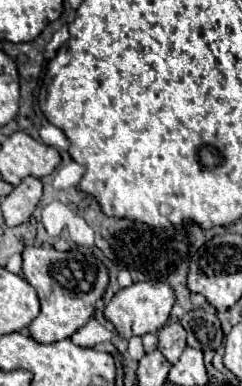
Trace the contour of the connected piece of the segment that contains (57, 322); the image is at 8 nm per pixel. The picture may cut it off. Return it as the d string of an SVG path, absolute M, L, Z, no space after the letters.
M28 246L22 252L24 278L36 288L42 312L30 324L30 336L36 342L50 344L58 340L72 338L94 314L96 302L104 296L110 282L110 272L102 260L94 254L80 250L58 252L54 246Z

